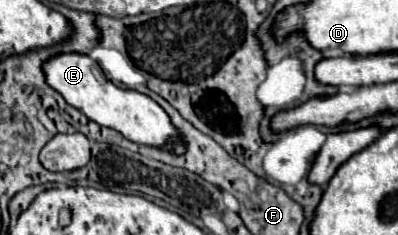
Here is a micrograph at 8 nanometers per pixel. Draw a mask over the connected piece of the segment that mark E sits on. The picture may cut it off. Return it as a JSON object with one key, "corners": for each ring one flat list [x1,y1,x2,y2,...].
{"corners":[[77,52,55,54,43,64,43,74,45,74,45,82,53,90,57,90,67,100,67,104,81,110,89,120,97,122,99,126,113,128,137,144,163,148,165,140,167,140,167,142,171,142,171,148,177,154,185,152,185,146,183,146,177,130,173,130,165,110,157,102,153,102,149,96,145,96,137,90,117,88,113,82,109,82,103,76,97,62,93,58,89,58,87,54,77,54]]}

